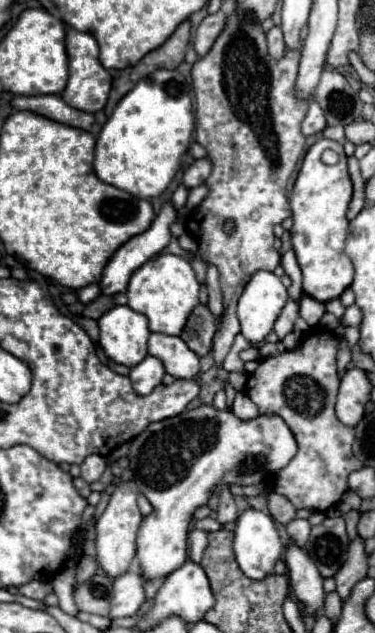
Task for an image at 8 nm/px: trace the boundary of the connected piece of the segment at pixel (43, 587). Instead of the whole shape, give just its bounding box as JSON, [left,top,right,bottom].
[19,581,53,601]

